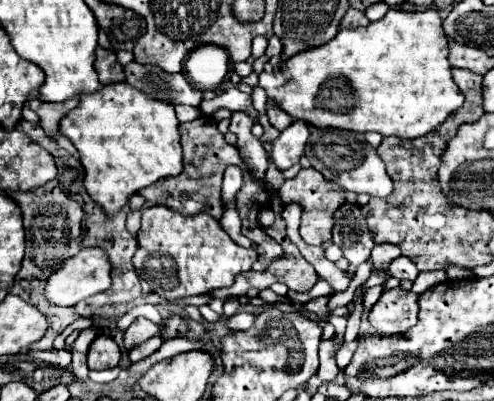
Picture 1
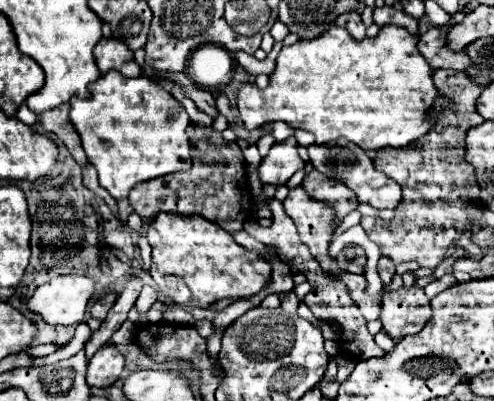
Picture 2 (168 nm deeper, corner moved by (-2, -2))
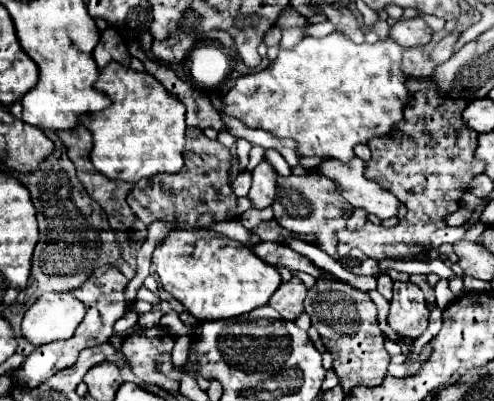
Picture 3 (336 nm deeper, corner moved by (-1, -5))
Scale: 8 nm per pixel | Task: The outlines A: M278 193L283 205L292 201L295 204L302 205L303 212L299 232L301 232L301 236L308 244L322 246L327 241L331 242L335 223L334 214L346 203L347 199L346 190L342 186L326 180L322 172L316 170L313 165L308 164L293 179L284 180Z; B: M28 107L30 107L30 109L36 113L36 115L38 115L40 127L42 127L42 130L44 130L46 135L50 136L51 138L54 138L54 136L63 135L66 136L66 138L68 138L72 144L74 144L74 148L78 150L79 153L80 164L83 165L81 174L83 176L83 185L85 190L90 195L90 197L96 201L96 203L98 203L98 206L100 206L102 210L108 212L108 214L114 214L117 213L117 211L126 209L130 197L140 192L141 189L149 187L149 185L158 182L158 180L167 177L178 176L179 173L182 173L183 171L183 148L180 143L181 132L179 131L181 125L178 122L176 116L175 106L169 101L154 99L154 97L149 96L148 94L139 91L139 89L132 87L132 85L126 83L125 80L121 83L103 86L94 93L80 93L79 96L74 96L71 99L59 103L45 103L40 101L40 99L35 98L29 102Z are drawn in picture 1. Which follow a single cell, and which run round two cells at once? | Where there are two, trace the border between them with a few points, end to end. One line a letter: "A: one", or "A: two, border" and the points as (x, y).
A: one
B: two, border (79, 96), (77, 104), (59, 121), (58, 128), (61, 134)

